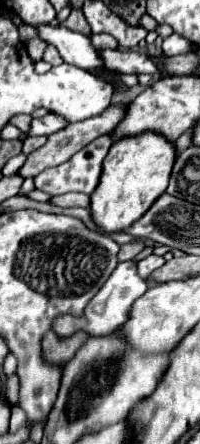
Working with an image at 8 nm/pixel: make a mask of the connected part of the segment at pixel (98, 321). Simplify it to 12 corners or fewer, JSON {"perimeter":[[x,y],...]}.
{"perimeter":[[137,263],[115,267],[83,317],[57,317],[53,331],[111,335],[147,287]]}

